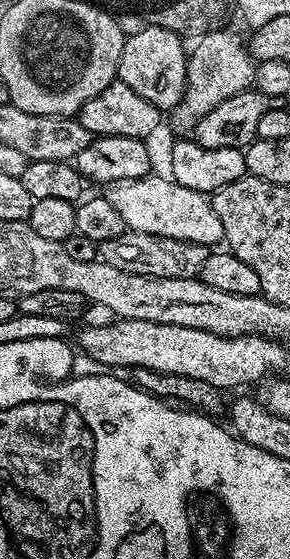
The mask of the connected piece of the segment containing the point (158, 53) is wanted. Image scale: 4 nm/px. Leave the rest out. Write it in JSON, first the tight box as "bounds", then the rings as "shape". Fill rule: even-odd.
{"bounds":[118,26,189,110],"shape":[[[143,26],[140,32],[133,34],[131,32],[126,37],[124,50],[121,52],[118,80],[125,82],[125,86],[130,86],[132,90],[137,90],[137,94],[141,94],[141,98],[153,102],[153,106],[157,106],[161,110],[178,109],[187,89],[187,58],[189,52],[186,47],[183,49],[183,44],[185,44],[184,37],[174,33],[173,30]]]}

